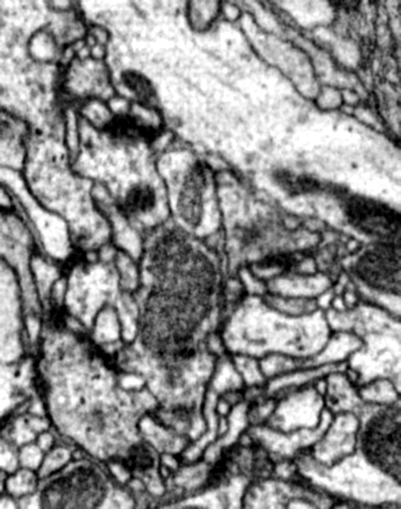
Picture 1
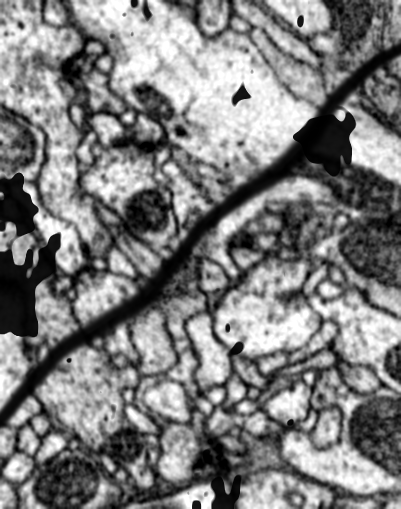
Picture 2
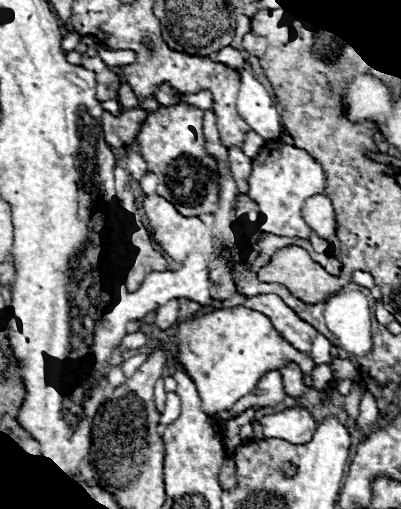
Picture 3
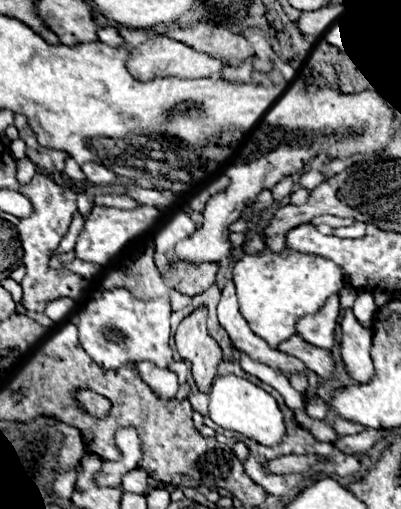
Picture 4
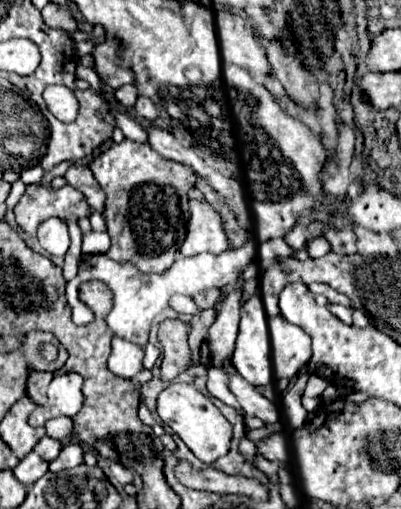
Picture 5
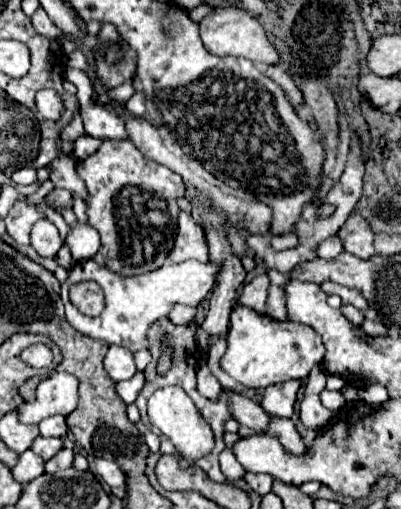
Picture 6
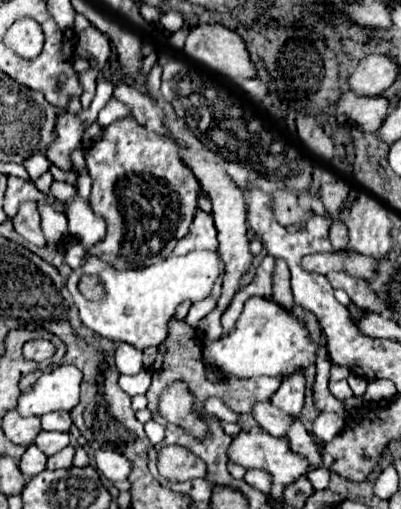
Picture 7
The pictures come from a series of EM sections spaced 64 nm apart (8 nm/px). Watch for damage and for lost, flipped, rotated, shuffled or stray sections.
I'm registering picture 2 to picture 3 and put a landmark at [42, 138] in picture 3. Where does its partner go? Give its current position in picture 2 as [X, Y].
[193, 75]

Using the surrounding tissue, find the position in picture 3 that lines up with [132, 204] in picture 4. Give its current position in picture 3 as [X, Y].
[137, 160]

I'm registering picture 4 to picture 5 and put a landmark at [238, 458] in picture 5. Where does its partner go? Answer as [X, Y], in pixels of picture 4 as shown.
[302, 435]

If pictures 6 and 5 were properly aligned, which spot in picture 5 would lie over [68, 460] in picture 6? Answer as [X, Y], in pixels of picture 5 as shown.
[74, 459]

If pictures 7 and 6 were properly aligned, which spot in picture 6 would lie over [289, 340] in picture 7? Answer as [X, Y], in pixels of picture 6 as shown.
[280, 353]

